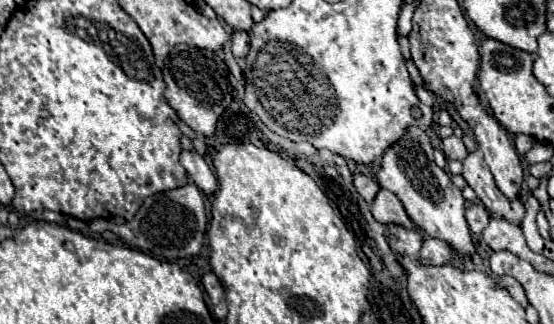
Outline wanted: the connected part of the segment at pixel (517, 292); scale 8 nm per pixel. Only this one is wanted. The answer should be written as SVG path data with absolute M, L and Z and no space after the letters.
M504 275L502 279L500 279L500 285L504 285L508 291L510 291L510 295L522 305L522 307L528 307L528 299L526 299L526 293L524 293L524 287L514 279L514 277L508 277L508 275Z

